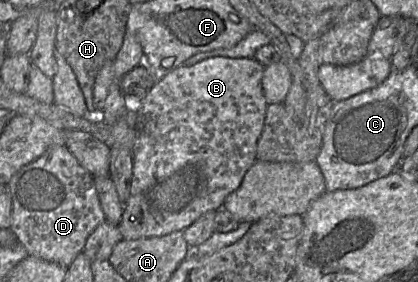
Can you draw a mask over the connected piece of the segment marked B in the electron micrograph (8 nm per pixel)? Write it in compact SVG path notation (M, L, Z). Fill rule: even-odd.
M223 56L207 58L191 66L180 65L163 75L149 89L146 95L137 102L135 105L136 139L132 147L133 176L130 196L124 204L122 220L119 224L123 239L137 240L146 237L164 236L180 230L183 231L207 212L222 208L226 197L240 186L246 172L257 160L257 143L263 128L268 105L262 88L264 68L265 66L255 58L230 58Z

